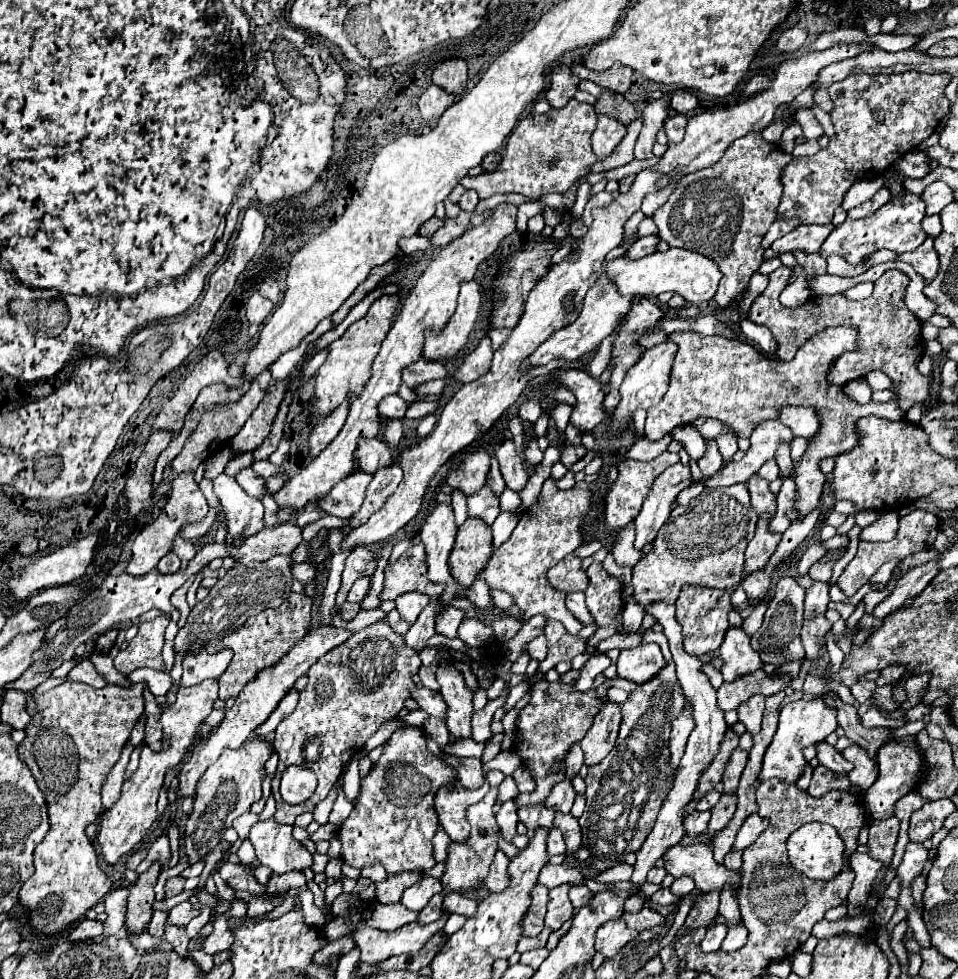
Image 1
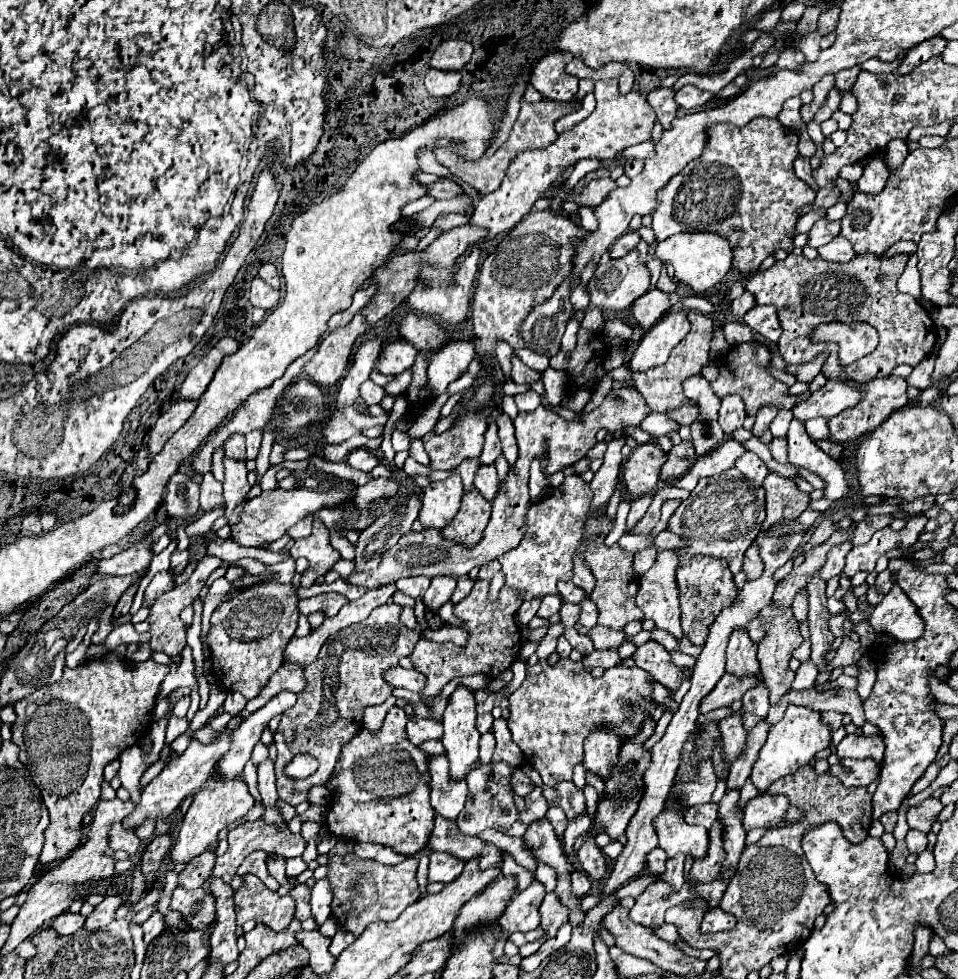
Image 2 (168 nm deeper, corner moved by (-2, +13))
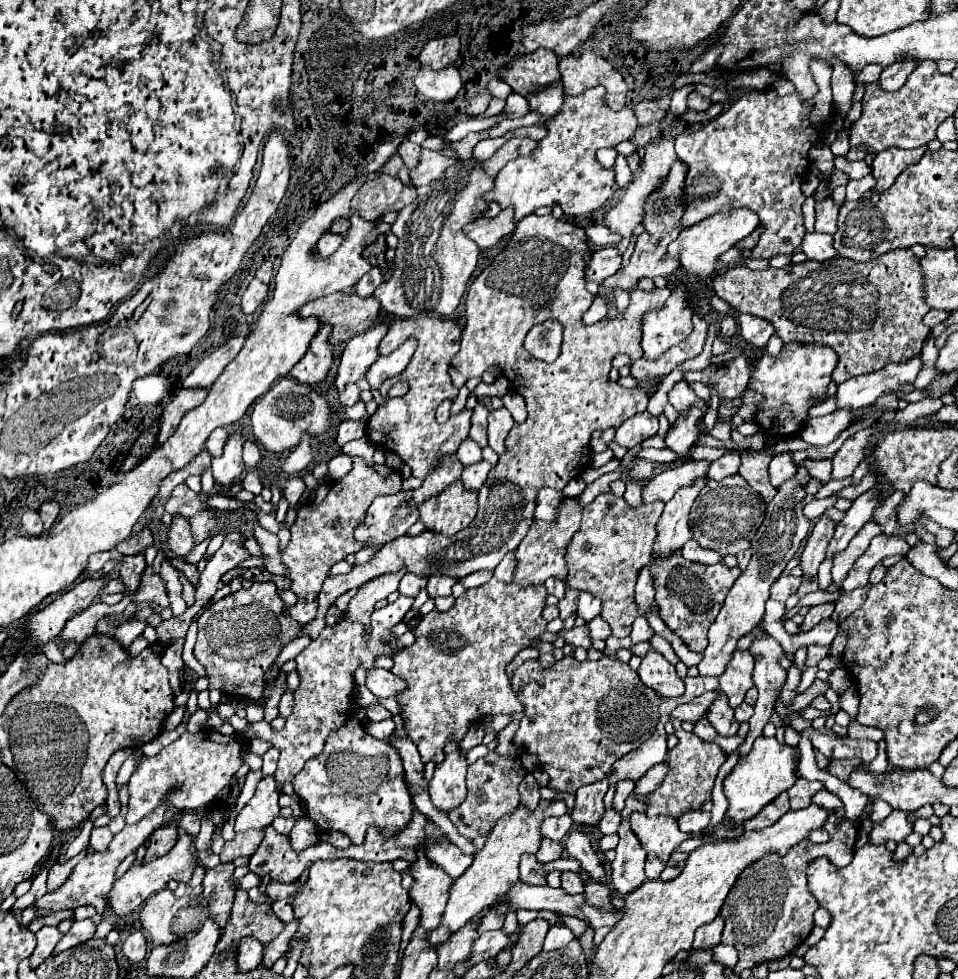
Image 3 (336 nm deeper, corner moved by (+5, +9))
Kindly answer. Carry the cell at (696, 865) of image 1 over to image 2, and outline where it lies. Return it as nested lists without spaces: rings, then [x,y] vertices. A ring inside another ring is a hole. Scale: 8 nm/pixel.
[[[664,809],[656,817],[654,831],[658,835],[658,847],[664,849],[668,857],[686,853],[700,859],[708,849],[708,831],[688,825],[682,813],[674,813],[672,809]]]

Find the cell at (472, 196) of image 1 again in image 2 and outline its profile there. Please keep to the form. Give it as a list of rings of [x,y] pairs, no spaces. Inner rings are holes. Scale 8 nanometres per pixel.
[[[438,181],[438,183],[432,183],[432,185],[426,185],[426,195],[434,197],[434,199],[452,199],[456,197],[456,193],[460,193],[462,187],[458,187],[456,183],[452,181]]]

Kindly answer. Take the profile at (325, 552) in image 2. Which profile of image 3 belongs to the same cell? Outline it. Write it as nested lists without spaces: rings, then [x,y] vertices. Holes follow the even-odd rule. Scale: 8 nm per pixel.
[[[353,457],[351,473],[345,475],[341,481],[331,481],[329,485],[331,489],[321,505],[313,509],[307,509],[309,505],[303,505],[303,509],[299,509],[297,519],[291,525],[291,541],[283,553],[283,563],[289,567],[287,577],[291,579],[291,591],[305,601],[317,599],[333,563],[361,549],[361,545],[353,539],[353,529],[365,517],[375,497],[397,493],[401,489],[401,473],[393,471],[389,479],[383,479],[361,457]]]

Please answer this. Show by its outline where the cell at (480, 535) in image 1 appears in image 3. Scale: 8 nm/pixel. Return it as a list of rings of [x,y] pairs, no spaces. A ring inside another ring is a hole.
[[[461,481],[449,485],[437,497],[431,497],[419,507],[421,521],[429,531],[455,535],[465,529],[477,513],[477,493],[467,491]]]

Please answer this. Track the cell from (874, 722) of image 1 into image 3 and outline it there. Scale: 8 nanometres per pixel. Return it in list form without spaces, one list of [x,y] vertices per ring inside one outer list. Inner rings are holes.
[[[884,740],[878,742],[879,753],[877,757],[869,764],[869,771],[871,773],[883,773],[889,765],[889,760],[886,753],[886,743]]]

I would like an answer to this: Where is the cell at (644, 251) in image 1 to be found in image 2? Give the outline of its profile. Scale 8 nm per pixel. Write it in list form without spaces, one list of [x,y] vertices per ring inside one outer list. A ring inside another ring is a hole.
[[[628,231],[624,237],[620,237],[620,239],[614,243],[614,247],[610,249],[610,257],[612,257],[612,259],[624,257],[626,253],[630,253],[630,251],[636,247],[638,241],[640,241],[640,235],[638,235],[636,231]]]

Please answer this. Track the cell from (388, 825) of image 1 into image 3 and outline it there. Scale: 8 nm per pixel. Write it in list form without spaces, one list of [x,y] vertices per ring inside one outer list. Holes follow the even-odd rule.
[[[351,717],[327,739],[325,749],[305,763],[305,767],[293,779],[293,787],[305,803],[307,817],[313,819],[321,831],[345,833],[355,845],[361,845],[369,827],[377,827],[385,837],[393,837],[393,833],[401,833],[401,829],[409,825],[409,819],[413,817],[413,801],[403,775],[401,757],[397,757],[397,749],[389,745],[389,739],[375,739],[365,731],[359,719]]]

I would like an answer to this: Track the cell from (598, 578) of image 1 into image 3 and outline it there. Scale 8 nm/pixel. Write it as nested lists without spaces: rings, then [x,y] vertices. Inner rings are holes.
[[[613,493],[597,495],[593,503],[585,505],[581,529],[573,535],[573,541],[569,541],[565,553],[569,575],[565,583],[573,589],[585,589],[603,601],[601,617],[609,623],[615,637],[627,637],[633,621],[639,617],[633,589],[641,567],[649,565],[653,539],[657,535],[655,523],[663,513],[663,505],[663,501],[651,501],[631,507]]]

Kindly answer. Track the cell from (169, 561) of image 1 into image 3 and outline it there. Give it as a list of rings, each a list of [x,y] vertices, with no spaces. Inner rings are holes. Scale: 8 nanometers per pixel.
[[[179,571],[179,581],[183,585],[183,599],[185,599],[185,603],[193,605],[193,599],[195,599],[195,587],[193,587],[193,583],[185,577],[183,571]]]

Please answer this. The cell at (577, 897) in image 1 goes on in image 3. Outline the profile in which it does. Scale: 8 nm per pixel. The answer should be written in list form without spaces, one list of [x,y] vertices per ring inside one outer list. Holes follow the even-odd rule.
[[[565,871],[561,875],[561,887],[567,891],[567,893],[583,893],[583,879],[579,873],[573,873],[573,871]]]

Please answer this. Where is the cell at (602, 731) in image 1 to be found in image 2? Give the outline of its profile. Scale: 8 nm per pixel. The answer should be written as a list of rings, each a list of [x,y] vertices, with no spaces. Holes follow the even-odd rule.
[[[596,729],[596,733],[590,733],[588,741],[584,743],[584,769],[606,781],[612,777],[612,769],[618,763],[620,747],[622,743],[618,737],[604,733],[604,729]]]

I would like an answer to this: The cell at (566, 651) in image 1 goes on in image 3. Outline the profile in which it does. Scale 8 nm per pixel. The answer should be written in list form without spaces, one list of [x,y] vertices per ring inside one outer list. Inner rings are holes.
[[[567,587],[567,593],[565,593],[565,597],[559,601],[557,607],[559,607],[559,611],[561,611],[561,621],[565,621],[567,617],[575,615],[575,611],[577,611],[577,591]]]

